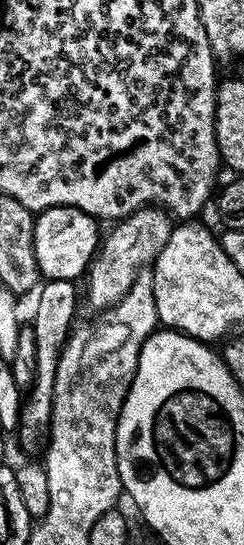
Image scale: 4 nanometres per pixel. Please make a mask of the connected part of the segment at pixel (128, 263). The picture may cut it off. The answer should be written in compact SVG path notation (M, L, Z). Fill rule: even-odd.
M142 206L130 216L124 217L112 225L109 237L102 239L99 251L89 261L87 275L84 277L83 300L93 310L104 310L125 296L138 273L148 269L157 259L159 250L171 238L175 224L168 212L160 206Z

